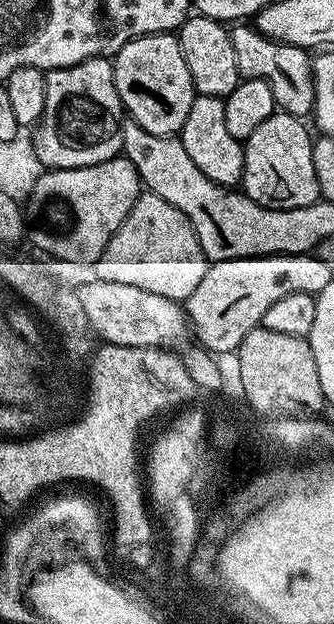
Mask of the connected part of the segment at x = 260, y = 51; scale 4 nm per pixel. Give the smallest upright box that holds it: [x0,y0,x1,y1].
[230,22,315,118]

